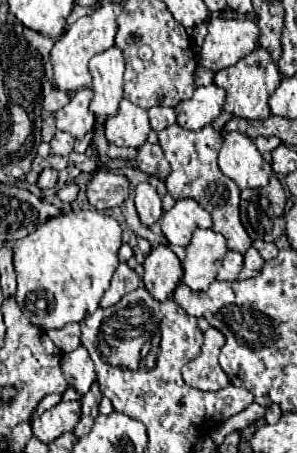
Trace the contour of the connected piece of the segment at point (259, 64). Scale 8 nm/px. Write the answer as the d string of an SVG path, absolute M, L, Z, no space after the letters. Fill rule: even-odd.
M259 45L253 53L249 53L247 57L237 61L235 65L217 71L213 81L215 81L215 85L219 85L227 91L225 105L223 105L223 109L227 113L243 117L243 119L265 119L271 115L267 99L277 89L277 85L281 81L281 73L277 69L277 63L271 59L269 49Z

